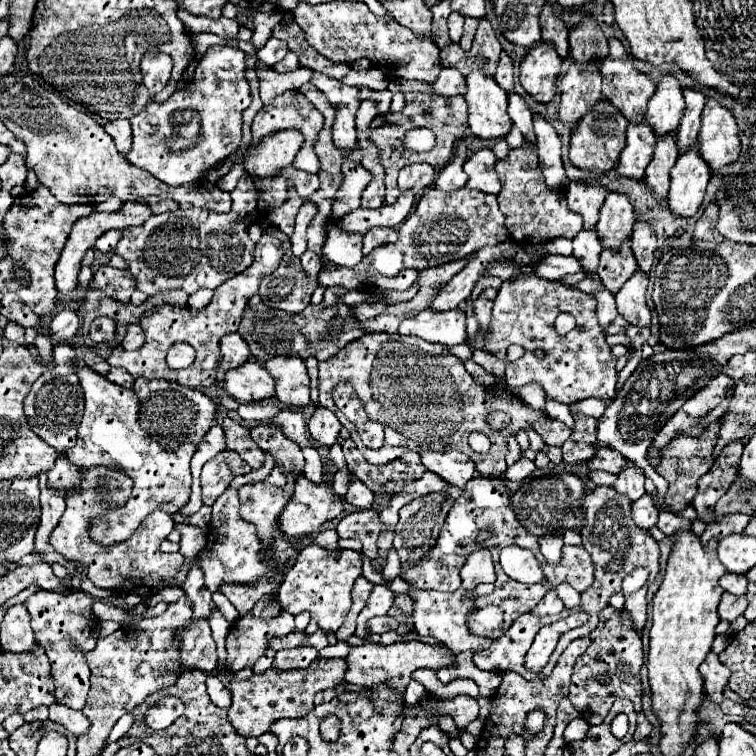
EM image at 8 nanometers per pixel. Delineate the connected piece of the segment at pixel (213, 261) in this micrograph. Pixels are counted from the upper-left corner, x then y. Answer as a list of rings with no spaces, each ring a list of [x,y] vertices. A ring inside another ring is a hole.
[[[293,164],[285,166],[273,178],[241,176],[233,190],[233,208],[227,214],[217,214],[205,208],[175,210],[151,216],[141,226],[129,226],[123,232],[123,240],[117,244],[117,254],[121,254],[129,270],[137,280],[137,288],[147,296],[157,292],[167,292],[181,288],[187,294],[195,294],[199,288],[217,288],[225,280],[237,276],[253,262],[255,242],[247,236],[247,226],[265,218],[267,208],[277,208],[289,198],[287,180],[295,182],[297,194],[307,200],[315,192],[319,178],[297,170]],[[249,206],[257,206],[258,212],[249,212]]]

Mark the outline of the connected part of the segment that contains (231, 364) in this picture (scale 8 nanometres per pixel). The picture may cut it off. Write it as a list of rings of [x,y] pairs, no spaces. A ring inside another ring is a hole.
[[[237,332],[223,336],[219,346],[221,346],[221,358],[219,358],[219,366],[217,366],[215,384],[219,388],[223,388],[225,372],[229,372],[233,368],[239,368],[241,364],[245,364],[249,360],[249,346],[245,344],[245,340]]]

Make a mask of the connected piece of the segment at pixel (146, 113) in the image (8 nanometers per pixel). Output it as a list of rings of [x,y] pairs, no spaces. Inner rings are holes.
[[[211,46],[197,66],[197,74],[185,86],[185,90],[175,90],[175,94],[163,104],[149,102],[141,114],[131,118],[133,146],[125,154],[125,160],[137,168],[151,172],[157,180],[163,180],[169,186],[197,182],[207,168],[221,164],[241,144],[241,112],[251,104],[251,92],[245,78],[245,54],[235,46]],[[183,128],[199,128],[199,136],[187,136],[183,134],[187,132]]]

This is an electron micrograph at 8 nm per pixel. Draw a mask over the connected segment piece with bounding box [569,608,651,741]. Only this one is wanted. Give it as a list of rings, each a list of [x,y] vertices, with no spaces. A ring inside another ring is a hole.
[[[605,608],[599,614],[599,626],[591,632],[591,646],[585,654],[581,654],[573,668],[571,688],[569,688],[569,700],[577,708],[583,720],[589,724],[597,724],[597,720],[605,720],[607,712],[611,710],[611,704],[617,698],[629,698],[635,704],[637,712],[637,728],[634,740],[639,741],[649,736],[651,724],[645,720],[645,714],[641,712],[641,678],[639,668],[643,664],[643,648],[641,648],[641,632],[633,628],[633,620],[627,610],[615,610]]]

